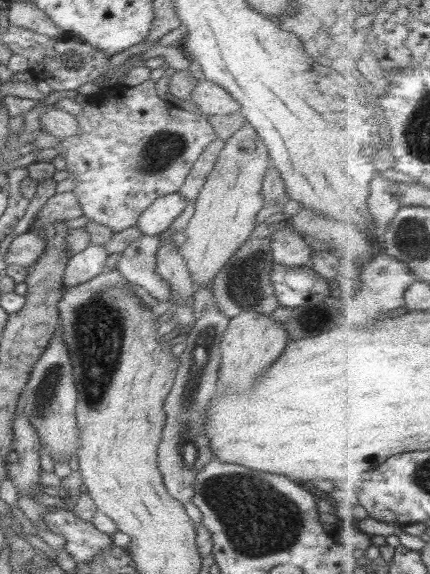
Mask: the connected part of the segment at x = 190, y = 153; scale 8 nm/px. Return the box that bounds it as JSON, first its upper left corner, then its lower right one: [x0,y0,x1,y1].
[35,79,217,233]

